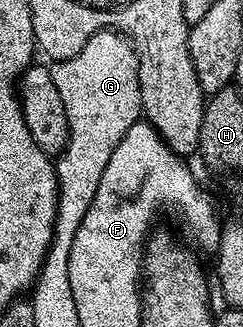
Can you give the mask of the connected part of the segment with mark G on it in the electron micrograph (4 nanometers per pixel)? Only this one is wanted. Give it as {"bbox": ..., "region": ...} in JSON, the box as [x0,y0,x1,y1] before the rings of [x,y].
{"bbox":[51,31,141,262],"region":[[[115,31],[95,32],[76,56],[51,65],[54,86],[62,97],[62,106],[68,119],[68,147],[61,156],[55,157],[56,181],[58,182],[58,206],[52,231],[54,256],[60,262],[67,261],[74,234],[94,202],[98,182],[110,163],[114,146],[122,142],[122,134],[141,119],[140,79],[138,58],[127,36]]]}

